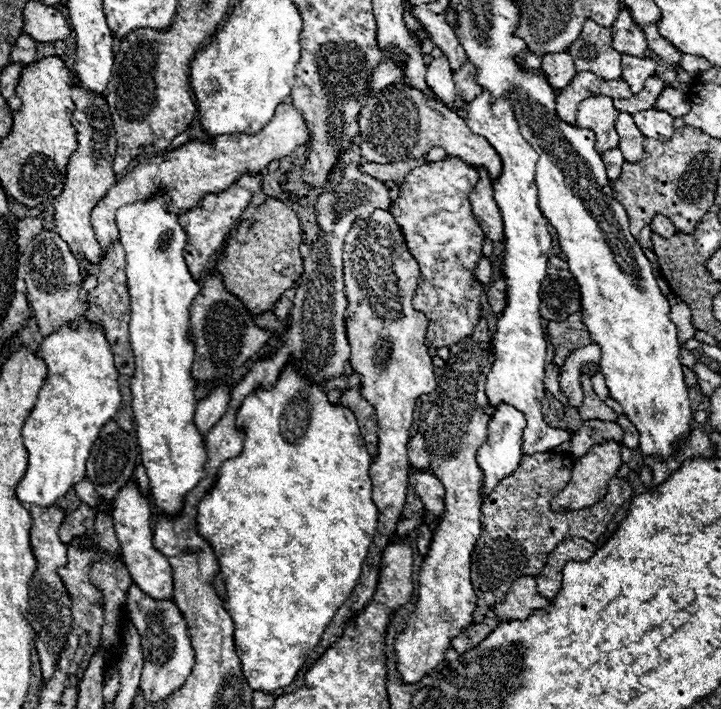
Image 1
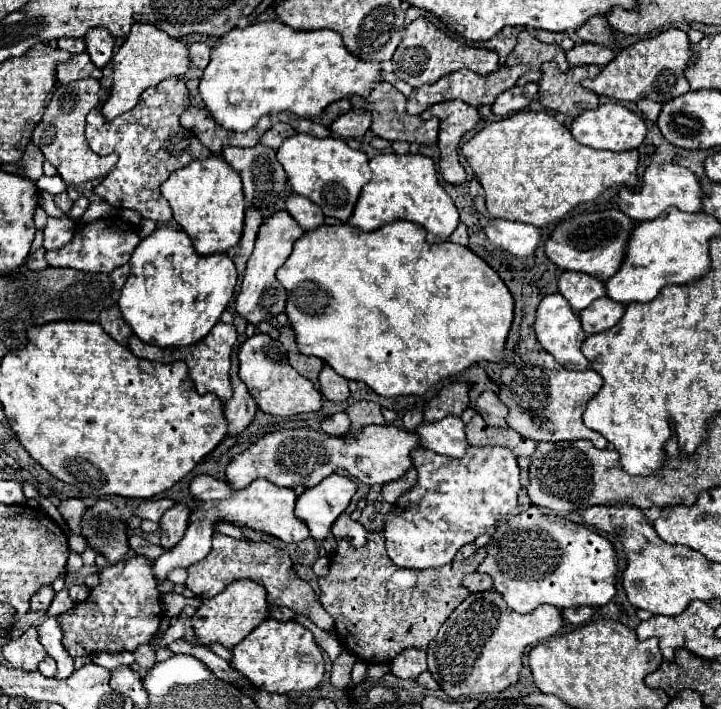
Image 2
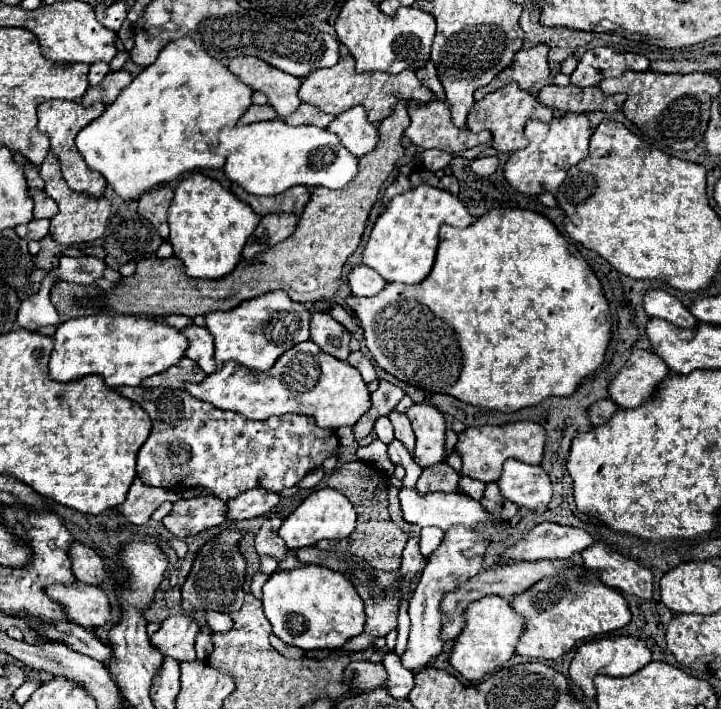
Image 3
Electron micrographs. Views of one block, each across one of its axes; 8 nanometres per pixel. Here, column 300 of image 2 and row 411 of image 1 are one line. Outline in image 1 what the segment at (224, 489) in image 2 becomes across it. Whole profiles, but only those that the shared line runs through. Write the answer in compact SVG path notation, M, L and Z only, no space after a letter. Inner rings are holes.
M482 92L476 96L472 104L466 108L466 122L472 132L484 136L492 148L500 154L502 172L492 182L494 198L498 202L502 222L504 222L504 264L502 272L506 278L506 306L496 320L496 330L492 334L492 354L494 364L492 372L486 378L486 396L492 406L506 402L514 408L520 408L524 416L528 416L528 424L524 428L524 454L538 454L556 448L558 444L572 438L572 432L550 428L542 418L542 402L546 396L544 390L544 366L546 366L546 338L544 324L540 316L539 290L546 276L546 262L551 236L546 228L548 220L538 210L536 196L536 150L524 140L518 122L510 104L500 98L490 104L490 94Z

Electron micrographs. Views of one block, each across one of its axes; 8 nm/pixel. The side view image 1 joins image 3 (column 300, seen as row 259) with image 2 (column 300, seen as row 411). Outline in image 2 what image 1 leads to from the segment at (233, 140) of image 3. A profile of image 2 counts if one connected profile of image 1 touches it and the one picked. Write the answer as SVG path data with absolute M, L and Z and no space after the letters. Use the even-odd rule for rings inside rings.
M294 134L278 148L278 162L284 166L292 190L318 204L328 218L344 222L350 218L362 186L372 178L368 156L352 150L342 138L316 138L310 134Z

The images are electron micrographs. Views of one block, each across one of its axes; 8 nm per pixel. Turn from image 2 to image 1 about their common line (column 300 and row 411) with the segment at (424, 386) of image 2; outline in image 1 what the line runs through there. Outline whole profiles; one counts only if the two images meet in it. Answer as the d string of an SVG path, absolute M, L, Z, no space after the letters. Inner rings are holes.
M288 364L280 372L272 390L256 388L250 396L246 396L242 400L242 404L236 412L236 428L244 428L244 434L246 434L244 448L238 458L232 458L220 466L216 484L200 500L198 528L200 528L200 534L214 548L214 554L220 564L220 576L214 580L214 586L220 592L220 598L224 600L226 612L230 614L230 618L234 622L234 644L236 644L238 658L242 662L242 672L254 690L274 692L274 690L284 688L294 682L298 670L302 668L304 660L308 658L308 652L318 646L326 626L332 622L338 608L344 604L344 600L348 600L354 586L358 584L358 578L362 572L362 562L368 554L368 546L372 544L372 536L374 536L376 524L378 524L378 508L372 502L372 482L368 476L372 458L366 450L366 442L360 434L354 412L346 406L330 404L328 394L326 394L326 384L310 382L306 376L302 376L296 370L294 364Z

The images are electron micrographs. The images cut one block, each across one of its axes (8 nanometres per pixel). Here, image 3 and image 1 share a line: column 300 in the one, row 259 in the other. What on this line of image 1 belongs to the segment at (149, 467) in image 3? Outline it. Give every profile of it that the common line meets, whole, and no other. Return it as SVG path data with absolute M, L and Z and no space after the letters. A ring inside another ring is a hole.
M460 158L424 164L408 174L400 198L390 206L402 226L404 240L420 266L420 284L414 294L414 308L430 320L426 332L428 348L442 348L470 336L480 320L482 284L474 280L474 268L482 258L484 232L474 222L468 194L478 182L478 172Z

